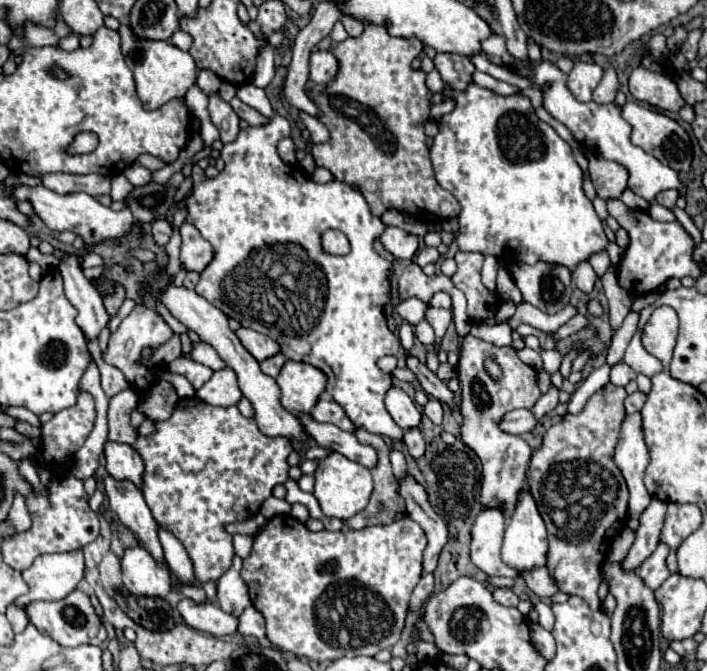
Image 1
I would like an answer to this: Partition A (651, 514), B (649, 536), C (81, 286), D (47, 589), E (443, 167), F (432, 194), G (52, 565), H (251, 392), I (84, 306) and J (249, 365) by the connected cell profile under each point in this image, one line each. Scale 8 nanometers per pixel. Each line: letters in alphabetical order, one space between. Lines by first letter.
A B
C I
D G
E
F
H J

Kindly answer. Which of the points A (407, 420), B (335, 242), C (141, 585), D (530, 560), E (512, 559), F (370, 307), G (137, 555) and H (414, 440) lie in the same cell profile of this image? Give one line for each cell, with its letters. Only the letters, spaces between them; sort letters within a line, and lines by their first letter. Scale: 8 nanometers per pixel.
A
B
C G
D E
F
H

